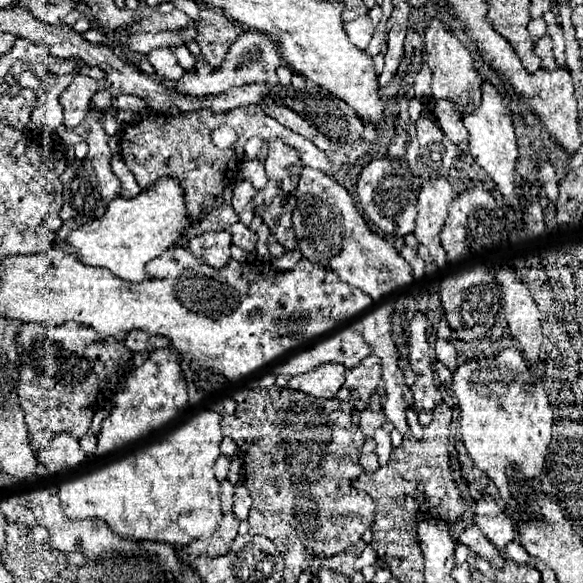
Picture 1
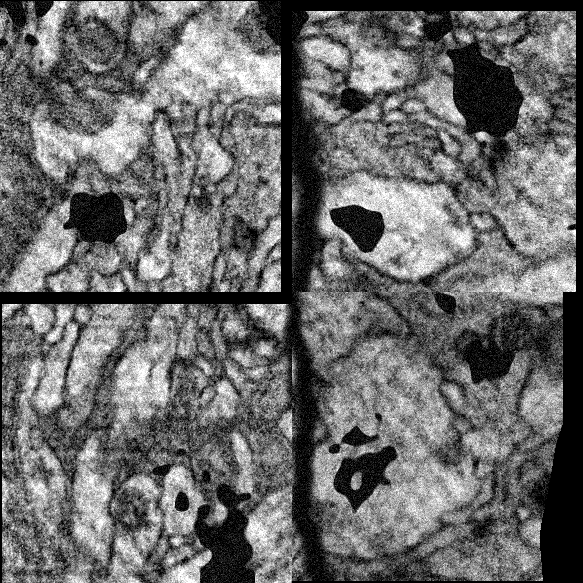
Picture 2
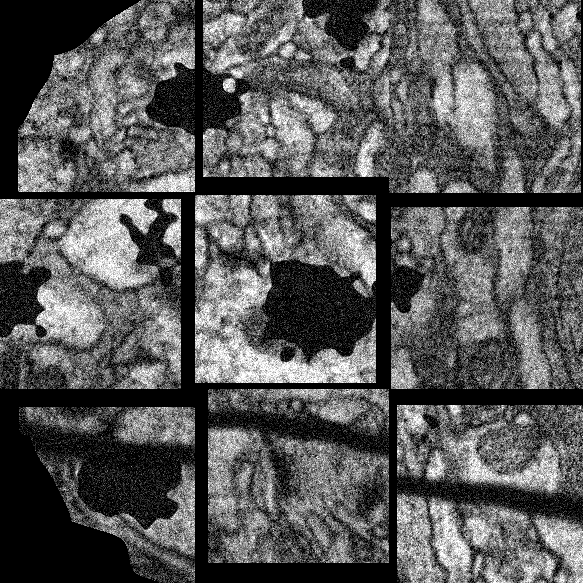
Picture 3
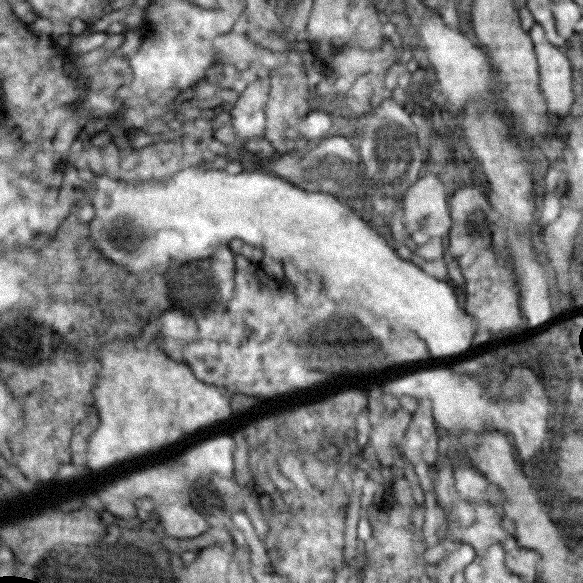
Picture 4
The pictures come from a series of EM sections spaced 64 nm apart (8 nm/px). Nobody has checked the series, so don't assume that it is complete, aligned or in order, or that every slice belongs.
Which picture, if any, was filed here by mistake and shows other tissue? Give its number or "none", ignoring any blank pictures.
none

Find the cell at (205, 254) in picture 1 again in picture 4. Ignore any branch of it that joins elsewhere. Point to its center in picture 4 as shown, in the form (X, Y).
(193, 287)

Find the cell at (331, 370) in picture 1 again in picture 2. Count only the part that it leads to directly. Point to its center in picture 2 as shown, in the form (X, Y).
(262, 114)

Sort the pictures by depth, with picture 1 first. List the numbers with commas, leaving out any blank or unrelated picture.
1, 3, 2, 4

